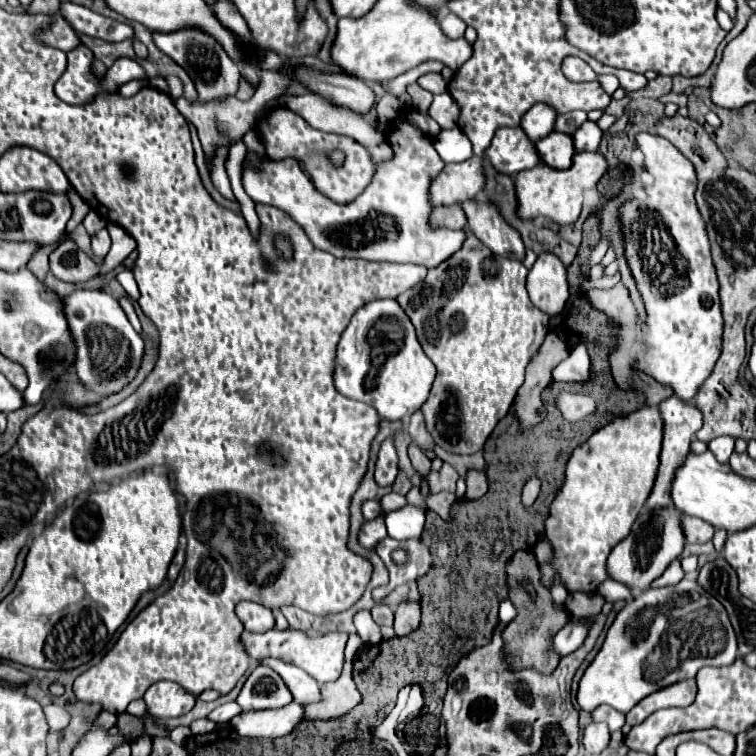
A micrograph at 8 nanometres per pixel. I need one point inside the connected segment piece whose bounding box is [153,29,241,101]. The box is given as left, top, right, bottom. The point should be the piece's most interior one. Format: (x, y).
(216, 76)

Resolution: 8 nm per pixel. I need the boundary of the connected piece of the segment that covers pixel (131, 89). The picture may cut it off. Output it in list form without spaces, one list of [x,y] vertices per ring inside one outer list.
[[[129,81],[129,83],[125,83],[125,85],[119,85],[119,89],[117,89],[117,93],[119,95],[123,95],[123,97],[133,97],[141,87],[145,87],[145,85],[149,85],[147,81]]]

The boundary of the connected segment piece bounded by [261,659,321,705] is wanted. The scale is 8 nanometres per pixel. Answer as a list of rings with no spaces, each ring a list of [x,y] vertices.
[[[265,659],[261,663],[271,667],[273,671],[277,671],[281,675],[281,679],[285,679],[289,691],[293,693],[293,701],[297,701],[299,705],[317,703],[321,699],[319,683],[311,675],[307,675],[303,669],[293,667],[285,661],[279,661],[279,659]]]

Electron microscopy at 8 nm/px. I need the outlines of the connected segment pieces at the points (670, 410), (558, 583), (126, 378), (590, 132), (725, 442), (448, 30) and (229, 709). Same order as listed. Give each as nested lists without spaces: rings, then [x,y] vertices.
[[[671,395],[669,399],[665,399],[661,405],[661,417],[665,423],[665,433],[663,433],[663,449],[661,449],[661,465],[657,471],[657,479],[655,479],[655,487],[647,499],[647,509],[659,509],[659,507],[667,507],[671,505],[669,499],[669,485],[673,481],[673,473],[677,471],[677,465],[681,465],[681,461],[685,461],[685,453],[689,453],[691,441],[695,439],[695,433],[701,429],[703,425],[703,417],[701,411],[697,409],[697,405],[693,403],[685,403],[681,401],[677,395]]]
[[[555,575],[555,581],[553,581],[553,585],[551,585],[549,591],[553,593],[553,601],[555,601],[557,605],[565,603],[565,599],[567,599],[567,595],[569,595],[569,589],[565,587],[565,583],[561,581],[559,575]]]
[[[75,289],[63,299],[63,313],[69,321],[69,331],[77,345],[77,373],[85,387],[109,395],[121,391],[139,371],[145,347],[141,335],[133,329],[117,299],[105,291]]]
[[[585,121],[573,135],[575,139],[575,149],[577,151],[597,151],[597,145],[601,143],[603,131],[599,129],[597,123]]]
[[[715,437],[713,441],[709,441],[709,451],[713,451],[713,455],[721,461],[727,463],[731,453],[735,449],[735,437]]]
[[[447,13],[443,19],[441,19],[441,27],[445,31],[445,35],[449,35],[451,39],[458,39],[463,37],[467,25],[459,19],[455,13]]]
[[[229,701],[229,703],[217,707],[215,711],[211,711],[207,719],[215,721],[215,723],[229,723],[229,721],[231,721],[235,715],[239,715],[239,713],[241,713],[241,707],[239,707],[235,701]]]

